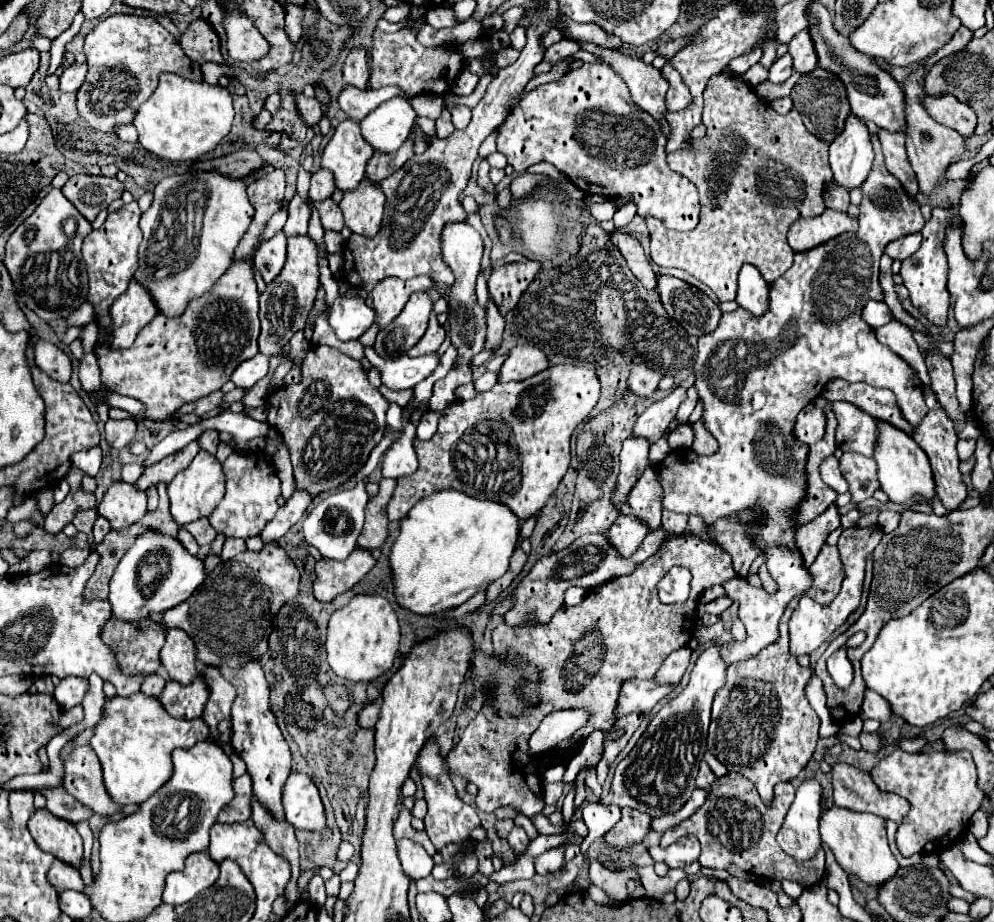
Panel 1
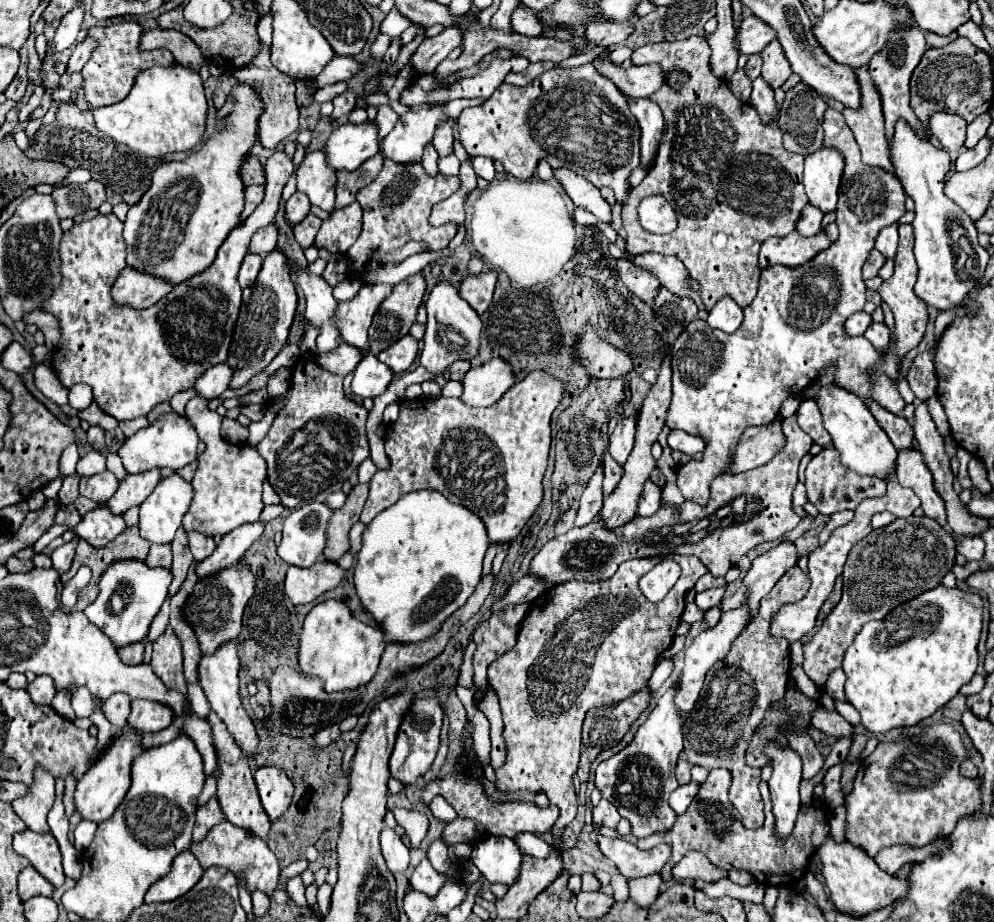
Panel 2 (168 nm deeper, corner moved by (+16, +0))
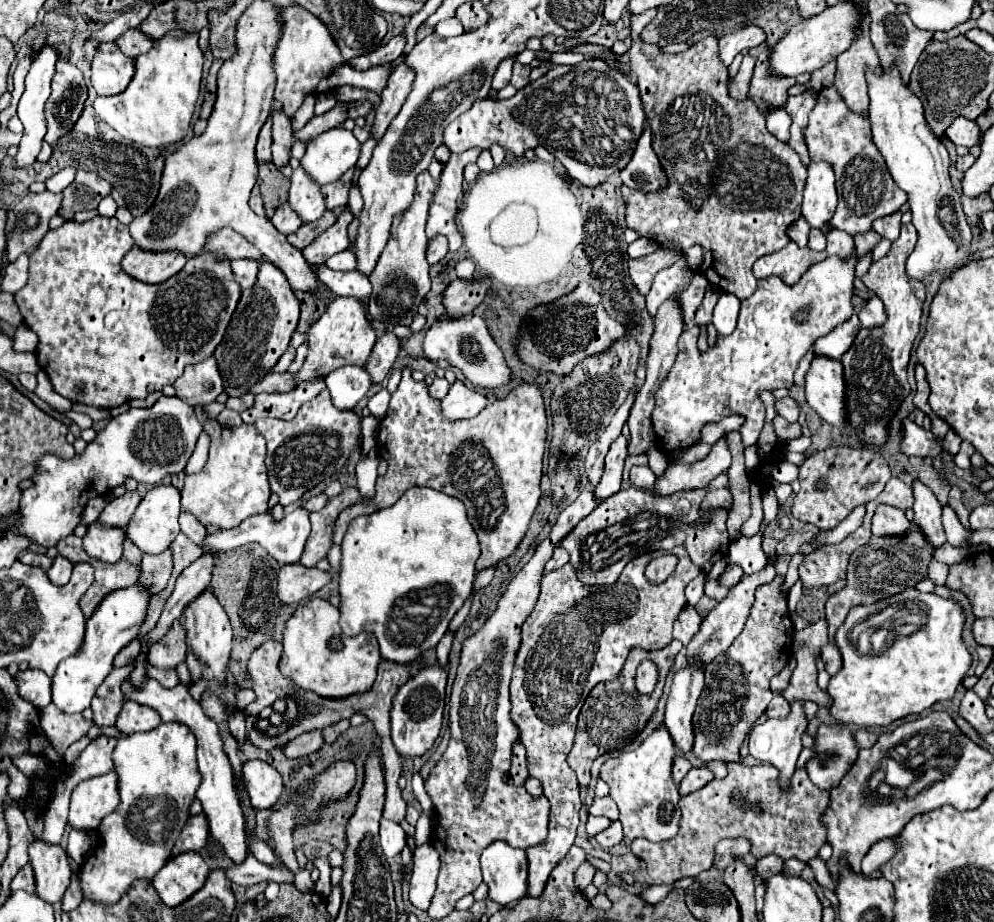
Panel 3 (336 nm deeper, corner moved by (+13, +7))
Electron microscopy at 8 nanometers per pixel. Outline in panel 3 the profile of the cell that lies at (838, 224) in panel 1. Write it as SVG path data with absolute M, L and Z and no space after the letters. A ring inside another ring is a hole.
M789 242L785 248L781 248L779 252L761 256L755 264L753 264L753 274L757 278L765 278L771 274L777 274L783 282L787 284L795 284L809 266L813 266L815 262L827 258L827 252L815 252L809 246L807 248L799 248L795 242Z

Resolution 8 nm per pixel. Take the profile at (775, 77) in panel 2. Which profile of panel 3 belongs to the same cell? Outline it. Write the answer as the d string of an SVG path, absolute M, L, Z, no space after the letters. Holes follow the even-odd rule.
M763 46L763 52L759 54L755 64L755 74L749 90L749 96L755 100L759 110L771 106L783 106L787 100L787 88L795 84L795 78L771 76L767 68L767 52L771 52L771 46Z

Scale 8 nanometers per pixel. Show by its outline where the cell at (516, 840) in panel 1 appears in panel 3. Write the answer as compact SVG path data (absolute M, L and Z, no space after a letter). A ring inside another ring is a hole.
M491 842L481 854L483 882L489 884L489 898L507 906L527 892L525 850L515 850L507 842Z

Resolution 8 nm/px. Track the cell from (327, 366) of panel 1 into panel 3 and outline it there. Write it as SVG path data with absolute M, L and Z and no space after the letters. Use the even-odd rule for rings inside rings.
M327 388L311 402L303 404L293 420L265 418L255 422L257 432L267 440L265 464L269 470L269 484L271 490L279 494L283 506L297 502L307 490L345 468L349 456L355 450L361 450L359 424L361 418L353 410L339 410L331 404Z

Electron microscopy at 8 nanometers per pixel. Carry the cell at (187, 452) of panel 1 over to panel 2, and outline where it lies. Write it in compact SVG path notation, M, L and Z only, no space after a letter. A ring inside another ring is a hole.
M160 469L146 471L140 475L126 475L126 479L120 483L118 491L108 499L106 507L114 515L124 515L128 509L142 505L144 499L158 485L158 477L160 477Z

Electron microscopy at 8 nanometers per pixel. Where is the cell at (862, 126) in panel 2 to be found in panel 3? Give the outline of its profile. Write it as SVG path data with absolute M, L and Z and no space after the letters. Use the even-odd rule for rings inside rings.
M869 18L861 22L861 36L855 40L855 44L851 44L851 48L837 58L835 88L851 112L867 114L867 70L883 70L869 40Z

